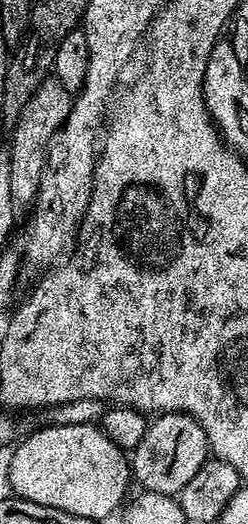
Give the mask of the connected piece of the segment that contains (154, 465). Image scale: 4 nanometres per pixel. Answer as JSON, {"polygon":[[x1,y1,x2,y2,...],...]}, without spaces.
{"polygon":[[159,413,147,424,144,439,136,443,136,447,129,454,130,472,133,480,142,484,141,488,148,493,159,493,174,497,186,487,192,477,200,471,200,467,208,460,208,446,206,436,200,423,187,413]]}

